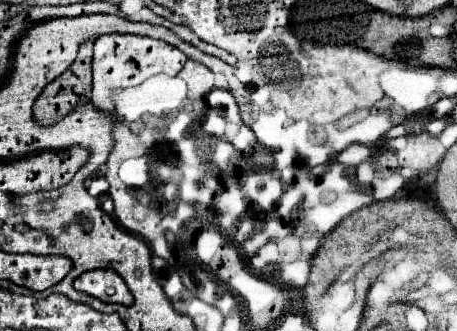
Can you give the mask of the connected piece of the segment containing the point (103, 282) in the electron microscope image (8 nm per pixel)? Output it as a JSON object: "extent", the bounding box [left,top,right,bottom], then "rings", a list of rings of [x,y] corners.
{"extent":[74,269,132,305],"rings":[[[96,269],[96,271],[88,271],[84,275],[80,275],[74,281],[74,289],[82,291],[90,297],[96,297],[104,303],[120,303],[120,305],[132,305],[132,293],[126,287],[126,283],[122,281],[122,277],[118,277],[118,273],[110,271],[110,269]]]}

